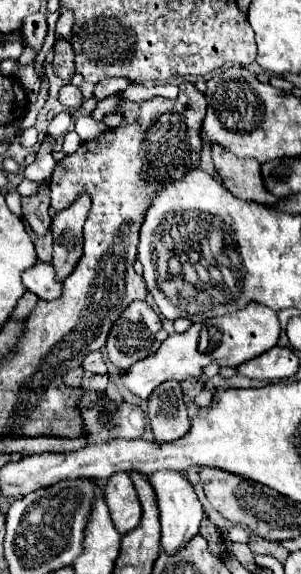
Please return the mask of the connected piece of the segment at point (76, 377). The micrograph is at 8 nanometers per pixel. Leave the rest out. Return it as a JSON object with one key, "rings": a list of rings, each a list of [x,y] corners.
{"rings":[[[78,367],[78,369],[72,369],[64,375],[64,383],[68,387],[82,387],[82,379],[84,379],[84,369]]]}

